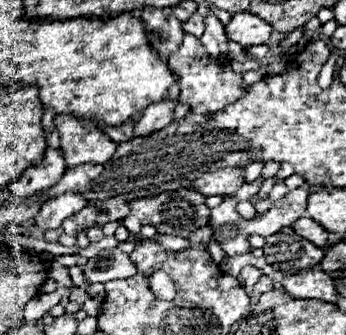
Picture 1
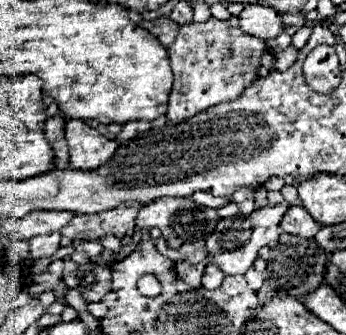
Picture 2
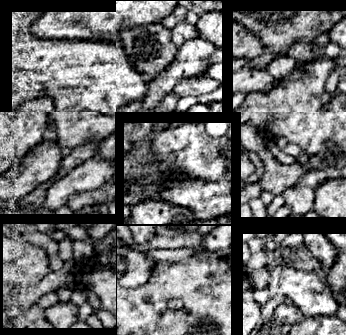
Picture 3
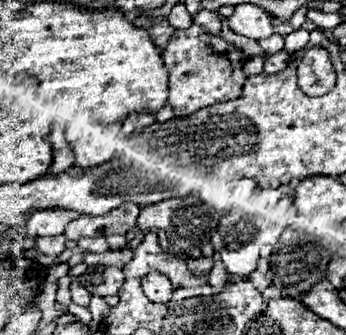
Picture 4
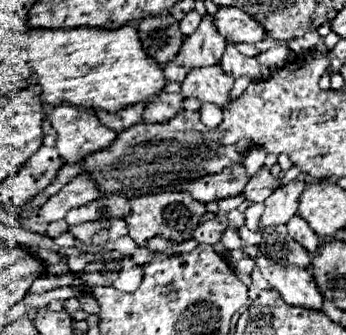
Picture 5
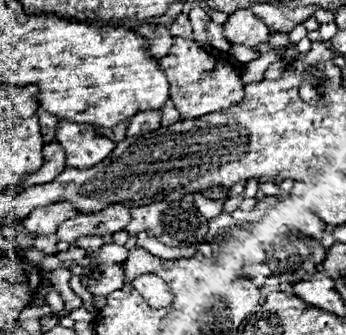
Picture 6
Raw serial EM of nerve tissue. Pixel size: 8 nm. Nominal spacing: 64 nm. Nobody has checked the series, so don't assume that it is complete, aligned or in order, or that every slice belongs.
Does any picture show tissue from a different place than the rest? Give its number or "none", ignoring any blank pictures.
none

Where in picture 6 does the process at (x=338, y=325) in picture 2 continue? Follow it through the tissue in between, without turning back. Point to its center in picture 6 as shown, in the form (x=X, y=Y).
(x=320, y=291)

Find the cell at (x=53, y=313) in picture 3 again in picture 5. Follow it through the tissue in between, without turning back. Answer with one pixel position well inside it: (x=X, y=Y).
(x=53, y=326)

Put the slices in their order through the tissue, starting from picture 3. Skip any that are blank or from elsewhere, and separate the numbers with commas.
3, 5, 1, 6, 4, 2

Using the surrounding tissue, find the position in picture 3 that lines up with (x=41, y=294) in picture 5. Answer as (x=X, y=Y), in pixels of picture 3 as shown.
(x=50, y=289)

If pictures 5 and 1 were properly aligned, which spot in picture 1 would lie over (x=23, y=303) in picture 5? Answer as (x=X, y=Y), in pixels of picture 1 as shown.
(x=33, y=304)

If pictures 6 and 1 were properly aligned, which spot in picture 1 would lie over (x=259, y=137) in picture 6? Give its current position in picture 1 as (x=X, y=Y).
(x=265, y=135)

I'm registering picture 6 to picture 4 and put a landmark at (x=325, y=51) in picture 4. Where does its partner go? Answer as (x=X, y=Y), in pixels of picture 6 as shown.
(x=326, y=57)

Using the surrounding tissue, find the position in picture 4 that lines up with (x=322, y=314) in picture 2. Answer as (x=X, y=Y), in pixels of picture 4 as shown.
(x=326, y=316)

